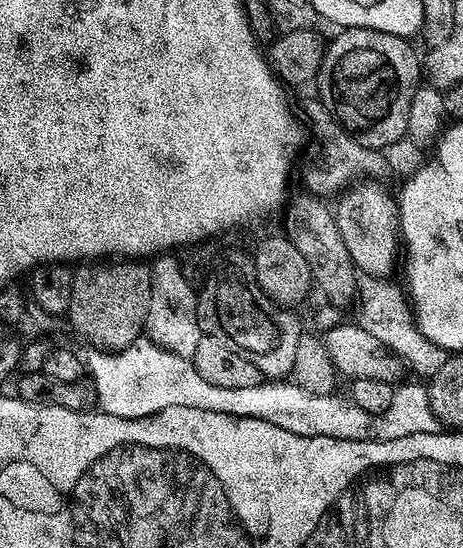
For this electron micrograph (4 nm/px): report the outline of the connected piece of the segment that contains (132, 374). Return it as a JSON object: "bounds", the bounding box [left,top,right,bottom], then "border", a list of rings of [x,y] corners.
{"bounds":[88,339,442,441],"border":[[[141,339],[130,343],[130,347],[118,353],[96,351],[91,354],[88,365],[92,368],[91,384],[96,387],[96,401],[99,408],[115,417],[149,417],[152,413],[162,411],[166,407],[202,407],[204,411],[222,411],[226,415],[253,417],[266,423],[274,423],[274,427],[282,427],[282,431],[294,431],[294,435],[303,437],[333,437],[334,439],[350,439],[351,441],[393,441],[410,435],[430,435],[441,432],[442,426],[432,413],[428,390],[422,384],[408,385],[404,383],[396,389],[393,402],[386,411],[370,414],[351,400],[339,401],[336,395],[311,393],[299,383],[261,383],[254,387],[214,387],[214,383],[206,383],[202,375],[192,366],[191,360],[179,357],[153,341]]]}

